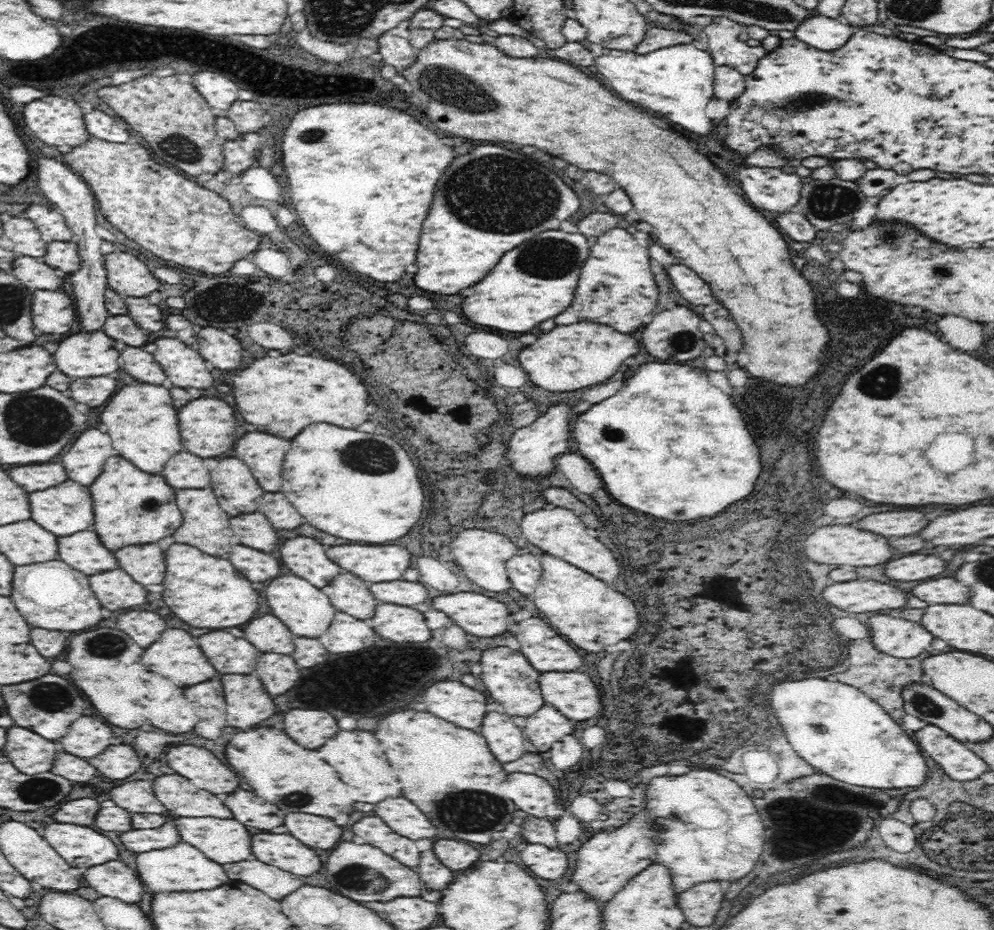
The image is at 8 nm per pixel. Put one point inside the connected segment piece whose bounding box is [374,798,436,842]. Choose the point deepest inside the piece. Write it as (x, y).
(401, 815)

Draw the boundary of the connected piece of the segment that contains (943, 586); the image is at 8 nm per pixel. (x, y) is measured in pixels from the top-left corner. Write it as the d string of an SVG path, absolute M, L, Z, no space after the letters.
M956 578L926 580L912 590L912 600L932 604L968 604L972 588L960 584Z

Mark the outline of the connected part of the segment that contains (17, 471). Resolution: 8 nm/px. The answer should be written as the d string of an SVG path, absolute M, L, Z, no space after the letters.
M60 462L34 464L34 466L16 466L16 468L8 470L8 474L26 492L38 492L38 490L56 486L56 484L66 480L66 472L64 472L64 466Z

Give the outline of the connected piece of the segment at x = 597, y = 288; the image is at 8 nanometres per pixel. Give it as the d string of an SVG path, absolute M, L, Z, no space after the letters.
M612 228L596 240L590 250L588 260L580 270L580 282L576 288L576 298L570 308L554 318L556 324L576 324L592 322L606 324L622 334L632 334L642 326L642 320L652 318L652 310L658 304L660 288L652 274L652 258L646 246L636 244L628 230Z

